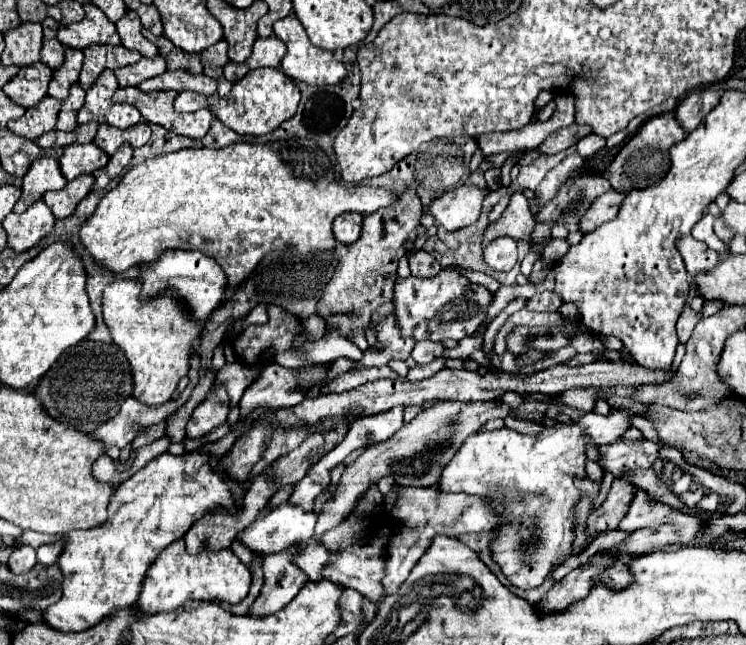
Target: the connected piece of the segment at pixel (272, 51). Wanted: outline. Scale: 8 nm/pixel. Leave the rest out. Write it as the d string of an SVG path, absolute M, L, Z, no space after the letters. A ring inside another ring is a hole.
M258 37L254 43L254 51L244 61L246 69L258 69L258 67L278 67L282 57L286 55L286 45L278 37Z

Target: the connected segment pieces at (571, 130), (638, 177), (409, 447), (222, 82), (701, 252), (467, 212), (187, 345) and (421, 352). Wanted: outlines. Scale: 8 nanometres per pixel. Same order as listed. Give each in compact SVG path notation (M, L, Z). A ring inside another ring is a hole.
M572 123L564 129L558 129L554 135L550 135L538 149L544 153L544 155L554 155L554 153L560 153L564 149L568 149L570 145L576 145L582 137L590 135L592 129L590 125L578 125L578 123Z
M674 113L656 115L656 117L648 119L640 127L640 131L620 149L620 153L616 155L616 159L612 161L612 165L608 167L604 177L610 181L612 189L618 191L618 193L628 193L632 189L648 187L650 183L656 183L662 177L662 173L666 173L666 167L670 163L670 159L666 159L668 149L674 143L680 143L682 139L684 139L684 131L682 131L682 127L678 127L678 121L674 119ZM626 165L628 165L628 169L634 169L634 179L630 179L630 175L626 173Z
M442 401L434 403L426 411L420 411L410 423L404 423L404 427L396 431L388 441L370 445L352 465L346 467L340 487L332 495L332 501L318 515L316 539L320 539L322 531L336 527L340 519L354 509L354 503L366 493L368 485L378 483L378 479L384 475L394 475L396 483L412 487L430 487L438 483L442 469L446 467L446 463L450 463L450 459L470 435L474 435L486 421L504 419L508 415L510 407L494 401Z
M222 39L222 41L210 45L208 49L204 49L204 51L200 53L200 59L202 59L202 65L204 65L204 73L206 73L208 77L212 77L212 79L218 81L218 95L220 95L220 97L228 95L230 89L232 89L232 83L226 81L226 77L224 77L224 73L222 73L224 65L228 63L226 49L228 49L228 45L226 45L226 41Z
M686 235L682 239L678 239L678 251L684 257L684 265L686 271L694 277L698 273L708 273L712 271L720 257L716 251L712 251L710 247L706 247L706 243L696 241L692 235Z
M462 185L454 191L448 191L434 199L428 207L424 207L424 213L432 215L438 225L442 225L448 231L456 231L460 227L466 227L474 223L480 215L484 191Z
M116 279L114 285L108 285L102 299L104 321L130 361L134 375L132 395L142 403L160 405L172 397L178 381L188 375L190 357L202 337L204 321L192 317L186 299L176 291L164 291L148 299L142 299L140 293L142 283L138 279Z
M416 343L416 347L412 349L412 359L420 365L430 363L432 359L438 359L444 355L448 347L444 343Z

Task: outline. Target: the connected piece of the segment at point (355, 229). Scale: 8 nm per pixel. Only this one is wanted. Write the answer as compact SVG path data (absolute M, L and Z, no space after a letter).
M342 213L334 219L334 235L340 243L354 243L362 231L362 215L360 213Z

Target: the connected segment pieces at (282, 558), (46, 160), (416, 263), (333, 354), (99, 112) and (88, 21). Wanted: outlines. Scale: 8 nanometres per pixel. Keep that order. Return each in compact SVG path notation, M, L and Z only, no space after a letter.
M290 551L263 558L264 587L246 615L266 617L286 607L308 581L306 573L290 563Z
M42 157L36 159L28 173L22 179L22 197L20 201L14 205L14 213L24 213L34 201L38 201L46 191L58 191L62 187L66 187L66 179L60 173L58 161L54 157Z
M418 249L414 251L414 255L410 255L410 269L412 269L412 275L414 277L434 277L438 275L441 270L441 266L438 265L436 257L424 249Z
M336 327L328 328L327 336L317 341L308 341L296 351L276 353L273 362L285 368L296 369L306 363L333 362L340 357L360 361L364 352L338 332Z
M106 69L96 83L86 91L86 101L78 111L78 123L108 123L118 129L128 129L140 121L140 111L126 103L114 103L112 95L118 89L114 71Z
M92 3L84 5L84 19L66 27L60 27L58 41L66 47L86 49L96 43L106 45L120 45L120 37L116 33L114 23Z

